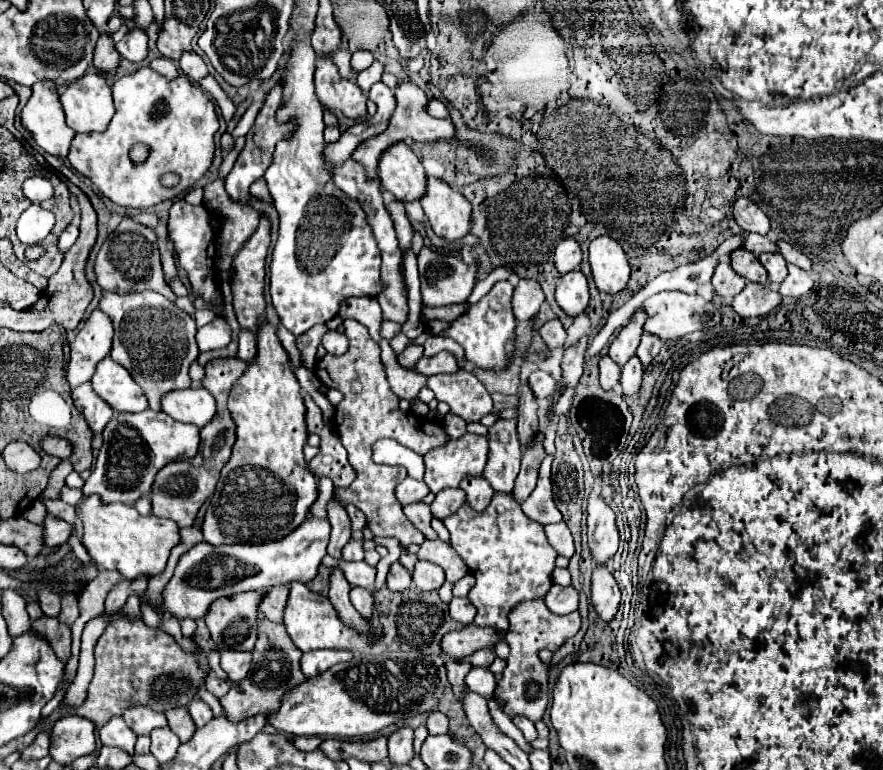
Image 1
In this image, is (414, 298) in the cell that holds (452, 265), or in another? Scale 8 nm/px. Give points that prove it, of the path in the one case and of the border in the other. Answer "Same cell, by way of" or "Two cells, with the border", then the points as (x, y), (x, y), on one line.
Two cells, with the border (417, 257), (417, 267), (419, 270), (423, 306)

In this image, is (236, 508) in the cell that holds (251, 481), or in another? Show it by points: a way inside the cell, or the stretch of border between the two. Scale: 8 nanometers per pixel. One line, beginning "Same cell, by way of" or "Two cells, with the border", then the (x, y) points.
Same cell, by way of (246, 495)

